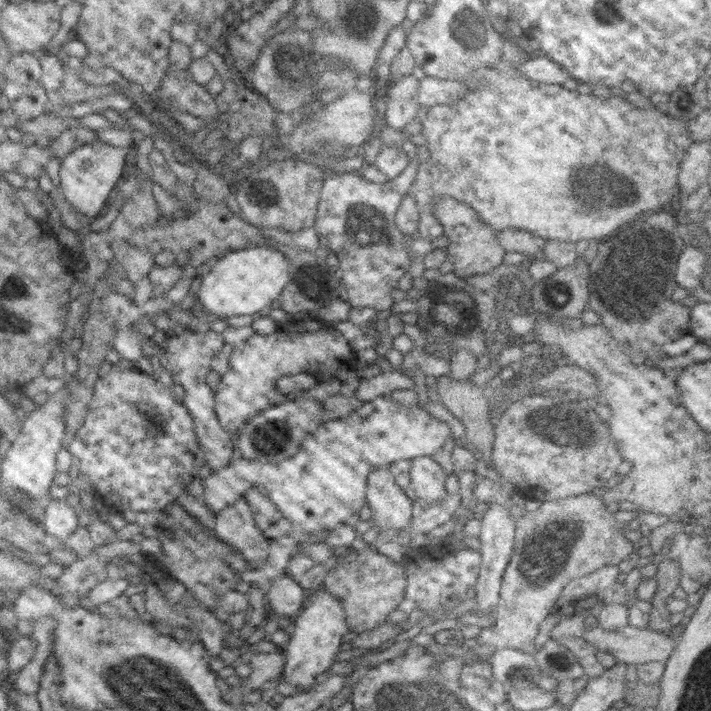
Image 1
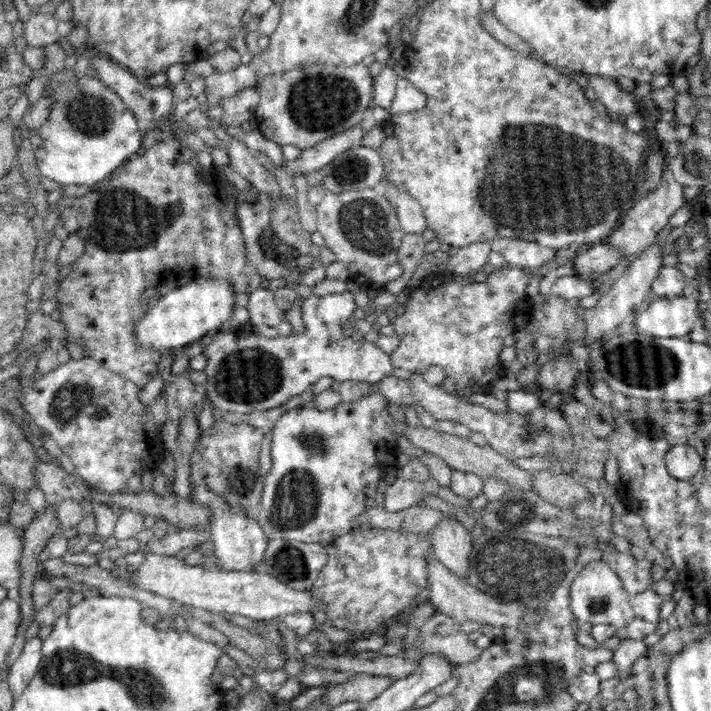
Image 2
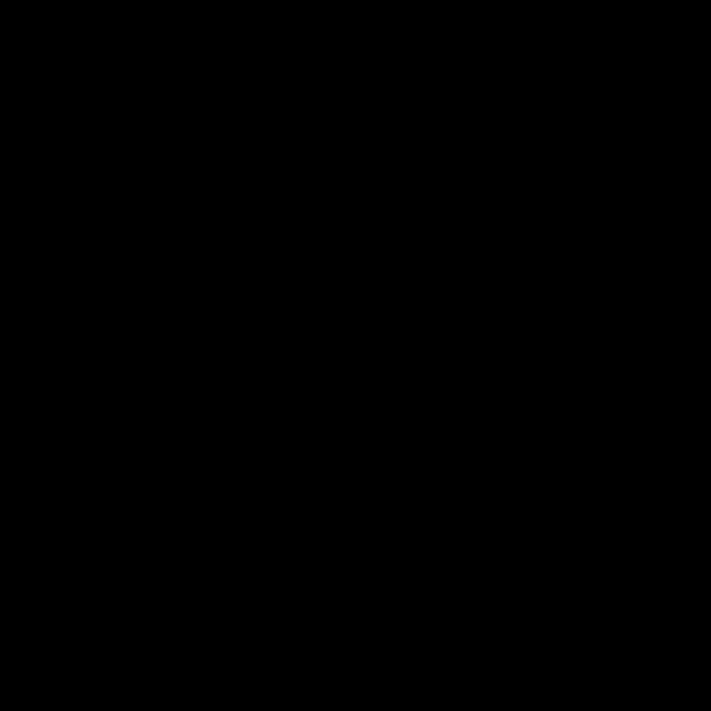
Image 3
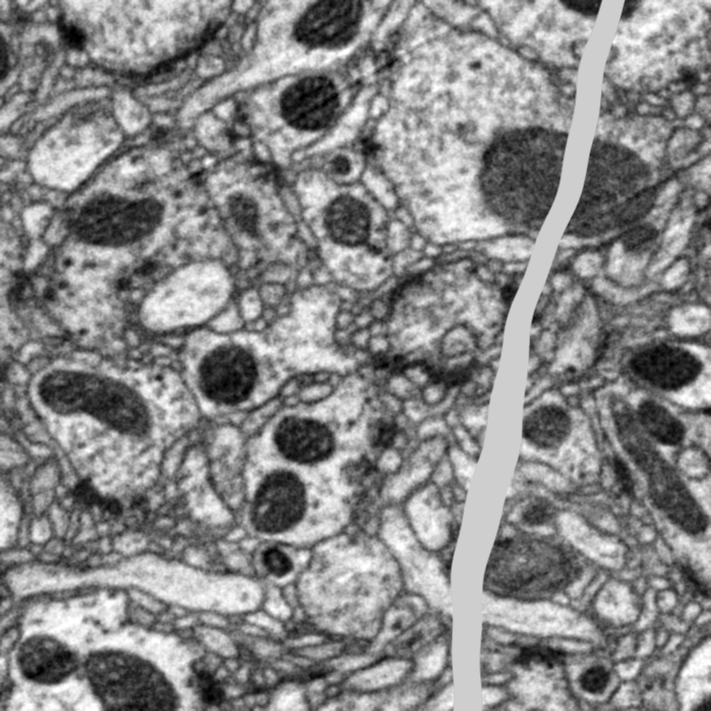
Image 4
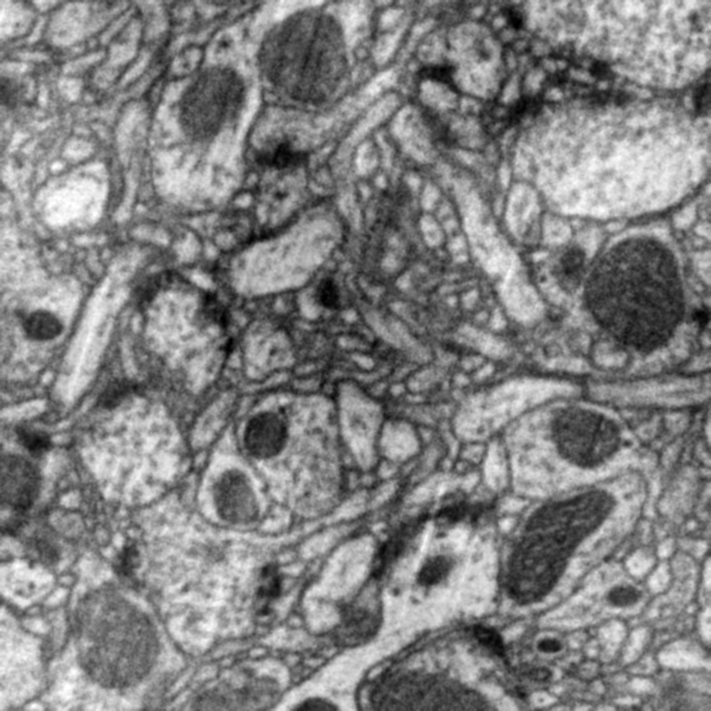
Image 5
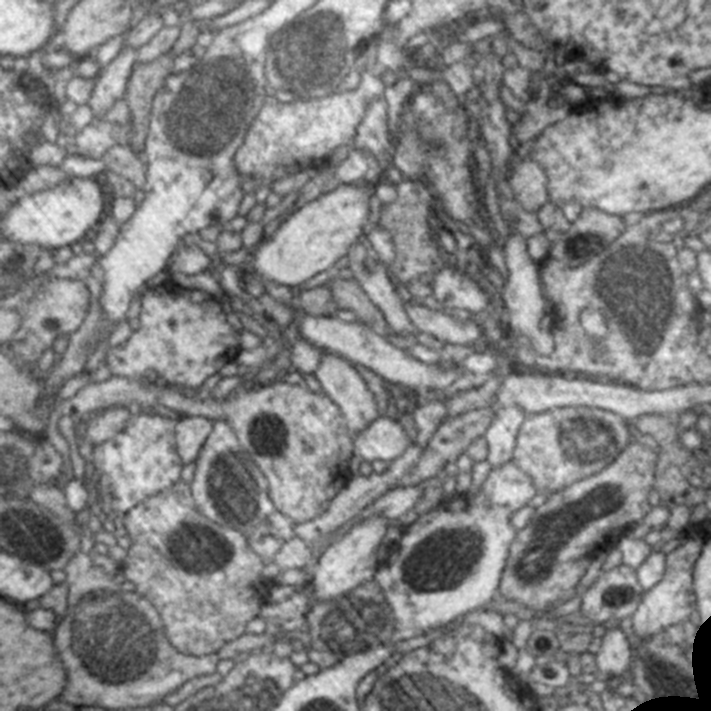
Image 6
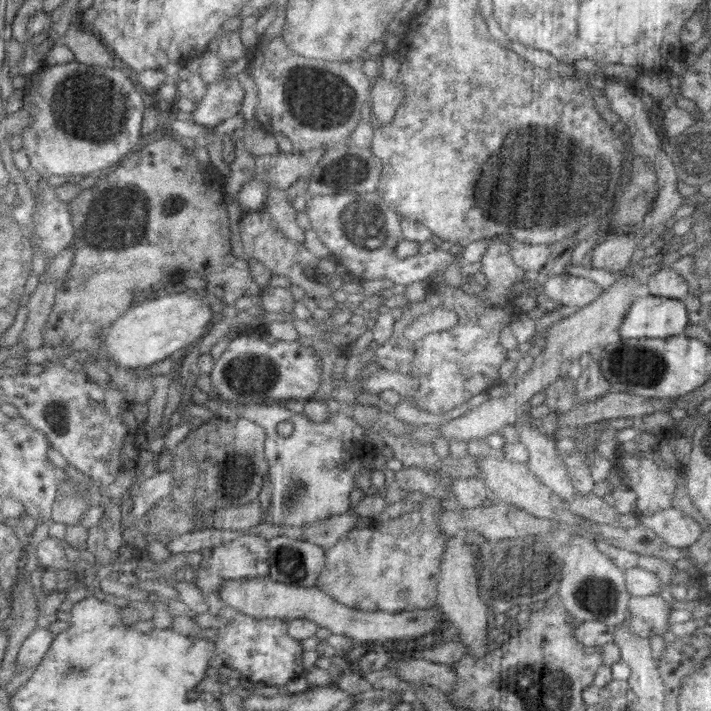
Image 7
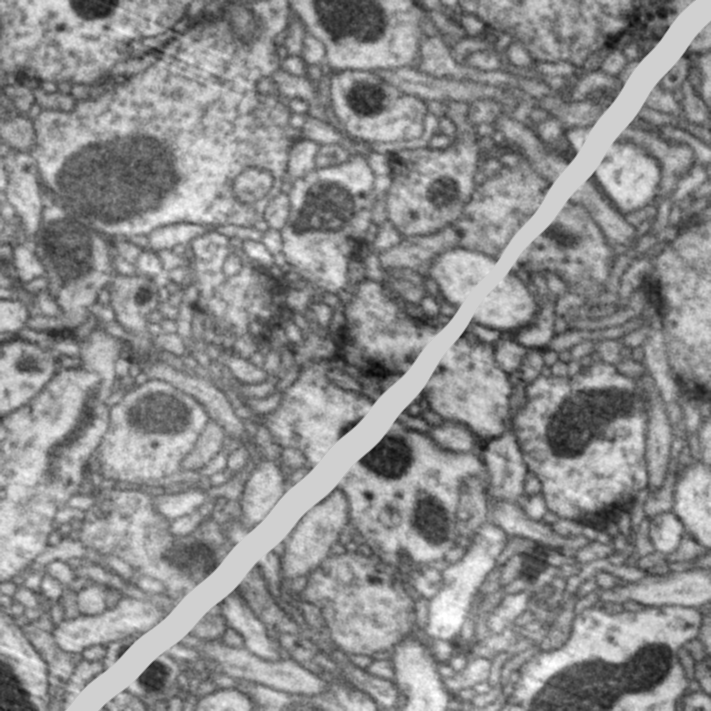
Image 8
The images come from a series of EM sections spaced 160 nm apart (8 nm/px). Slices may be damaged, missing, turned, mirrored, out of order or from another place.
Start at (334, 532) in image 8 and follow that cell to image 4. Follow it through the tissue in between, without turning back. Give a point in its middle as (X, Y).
(421, 571)

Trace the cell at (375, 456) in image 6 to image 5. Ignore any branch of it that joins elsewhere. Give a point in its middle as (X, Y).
(398, 440)

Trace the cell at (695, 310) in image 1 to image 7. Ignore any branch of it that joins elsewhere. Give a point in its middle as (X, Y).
(651, 317)

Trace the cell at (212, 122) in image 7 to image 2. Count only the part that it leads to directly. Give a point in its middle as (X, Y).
(237, 110)

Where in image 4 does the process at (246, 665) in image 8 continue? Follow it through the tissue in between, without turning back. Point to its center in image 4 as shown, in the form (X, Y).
(388, 673)

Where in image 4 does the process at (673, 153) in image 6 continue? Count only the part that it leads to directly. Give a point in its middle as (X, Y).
(478, 144)

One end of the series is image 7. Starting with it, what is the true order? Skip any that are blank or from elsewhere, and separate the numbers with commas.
7, 2, 4, 8, 1, 5, 6

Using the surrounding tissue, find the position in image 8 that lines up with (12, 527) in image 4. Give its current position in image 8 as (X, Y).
(692, 539)

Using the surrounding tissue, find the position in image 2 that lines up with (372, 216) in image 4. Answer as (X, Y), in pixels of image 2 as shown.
(387, 219)

